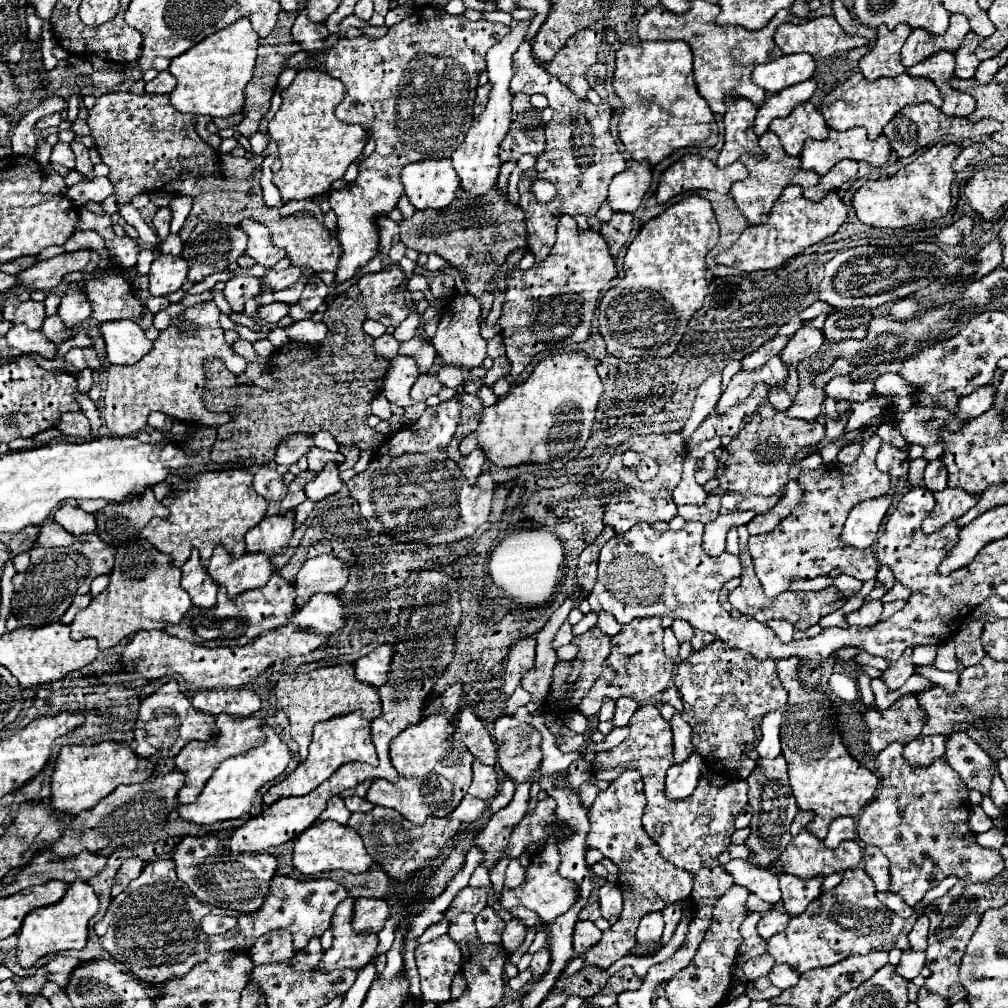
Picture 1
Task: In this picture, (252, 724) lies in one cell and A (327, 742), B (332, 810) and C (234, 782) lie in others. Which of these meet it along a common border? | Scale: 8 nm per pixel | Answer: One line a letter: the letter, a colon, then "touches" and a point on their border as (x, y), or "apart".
A: apart
B: apart
C: touches (223, 761)

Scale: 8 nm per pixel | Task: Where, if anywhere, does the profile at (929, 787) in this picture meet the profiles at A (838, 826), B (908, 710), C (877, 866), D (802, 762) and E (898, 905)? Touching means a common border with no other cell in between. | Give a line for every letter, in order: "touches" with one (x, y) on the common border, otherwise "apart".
A: touches (856, 829)
B: touches (887, 745)
C: touches (886, 857)
D: touches (874, 794)
E: touches (902, 899)

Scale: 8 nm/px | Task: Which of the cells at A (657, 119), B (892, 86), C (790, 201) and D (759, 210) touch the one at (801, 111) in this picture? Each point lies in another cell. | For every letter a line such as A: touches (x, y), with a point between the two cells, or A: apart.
A: apart
B: touches (823, 117)
C: apart
D: touches (781, 144)

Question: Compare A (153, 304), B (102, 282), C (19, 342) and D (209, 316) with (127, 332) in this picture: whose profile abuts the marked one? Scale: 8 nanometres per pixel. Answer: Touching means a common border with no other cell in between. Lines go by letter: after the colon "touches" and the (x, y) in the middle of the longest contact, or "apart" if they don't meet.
A: apart
B: touches (128, 319)
C: apart
D: touches (134, 362)

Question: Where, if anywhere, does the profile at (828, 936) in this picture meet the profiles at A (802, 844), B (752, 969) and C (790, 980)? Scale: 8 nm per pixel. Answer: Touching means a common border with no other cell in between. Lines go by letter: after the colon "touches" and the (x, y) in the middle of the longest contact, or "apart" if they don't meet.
A: touches (853, 868)
B: touches (771, 956)
C: touches (789, 965)

